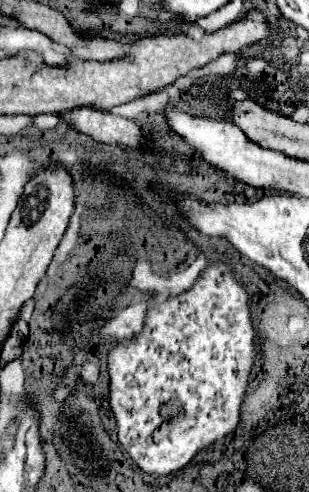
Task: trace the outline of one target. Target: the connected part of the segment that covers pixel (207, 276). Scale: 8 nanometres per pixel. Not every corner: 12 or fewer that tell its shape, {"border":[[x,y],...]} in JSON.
{"border":[[214,263],[110,351],[118,441],[180,471],[236,429],[248,295]]}

